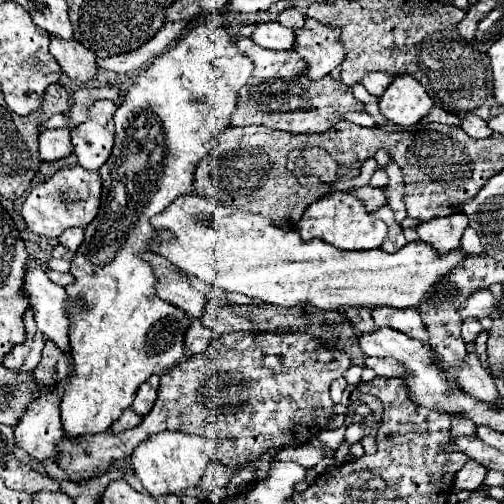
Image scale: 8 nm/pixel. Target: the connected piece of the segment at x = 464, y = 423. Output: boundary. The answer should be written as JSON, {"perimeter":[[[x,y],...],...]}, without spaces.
{"perimeter":[[[452,416],[452,436],[464,436],[464,434],[470,434],[470,432],[476,432],[474,424],[470,424],[470,420],[462,420],[458,416]]]}

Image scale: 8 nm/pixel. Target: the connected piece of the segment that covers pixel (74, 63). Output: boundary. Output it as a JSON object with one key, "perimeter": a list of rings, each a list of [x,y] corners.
{"perimeter":[[[52,36],[50,54],[56,58],[62,72],[76,82],[86,82],[96,74],[96,64],[94,64],[96,54],[84,48],[76,40],[60,40]]]}

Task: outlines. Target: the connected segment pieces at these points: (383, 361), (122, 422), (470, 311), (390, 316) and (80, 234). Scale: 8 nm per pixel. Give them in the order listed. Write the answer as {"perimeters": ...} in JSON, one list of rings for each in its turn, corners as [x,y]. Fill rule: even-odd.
{"perimeters":[[[[366,358],[366,366],[372,368],[378,376],[386,376],[386,378],[402,378],[406,376],[402,364],[398,364],[398,360],[394,358]]],[[[126,408],[124,410],[124,414],[120,416],[120,420],[116,420],[114,422],[114,426],[112,426],[112,432],[114,434],[118,434],[118,432],[124,432],[124,430],[128,430],[128,428],[134,428],[134,426],[138,426],[140,424],[140,414],[136,414],[136,412],[132,412],[132,408]]],[[[482,290],[482,292],[476,292],[476,294],[468,300],[468,304],[466,304],[466,308],[462,310],[460,316],[462,316],[462,318],[474,316],[474,318],[482,320],[482,318],[486,318],[488,314],[492,314],[492,310],[494,310],[496,306],[502,306],[502,298],[496,300],[490,290]]],[[[374,308],[372,318],[376,322],[376,328],[390,326],[390,328],[394,328],[414,340],[420,340],[422,344],[428,344],[428,330],[426,330],[418,310],[412,310],[412,308],[406,308],[406,310]]],[[[68,228],[66,232],[62,232],[58,236],[58,242],[68,248],[68,250],[76,250],[84,240],[84,230],[82,228]]]]}

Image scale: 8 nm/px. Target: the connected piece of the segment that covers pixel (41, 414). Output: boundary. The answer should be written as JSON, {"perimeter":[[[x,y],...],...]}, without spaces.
{"perimeter":[[[58,384],[58,392],[50,392],[50,396],[40,396],[32,402],[14,426],[14,444],[36,460],[54,458],[54,444],[64,438],[60,422],[60,390],[62,384]]]}

